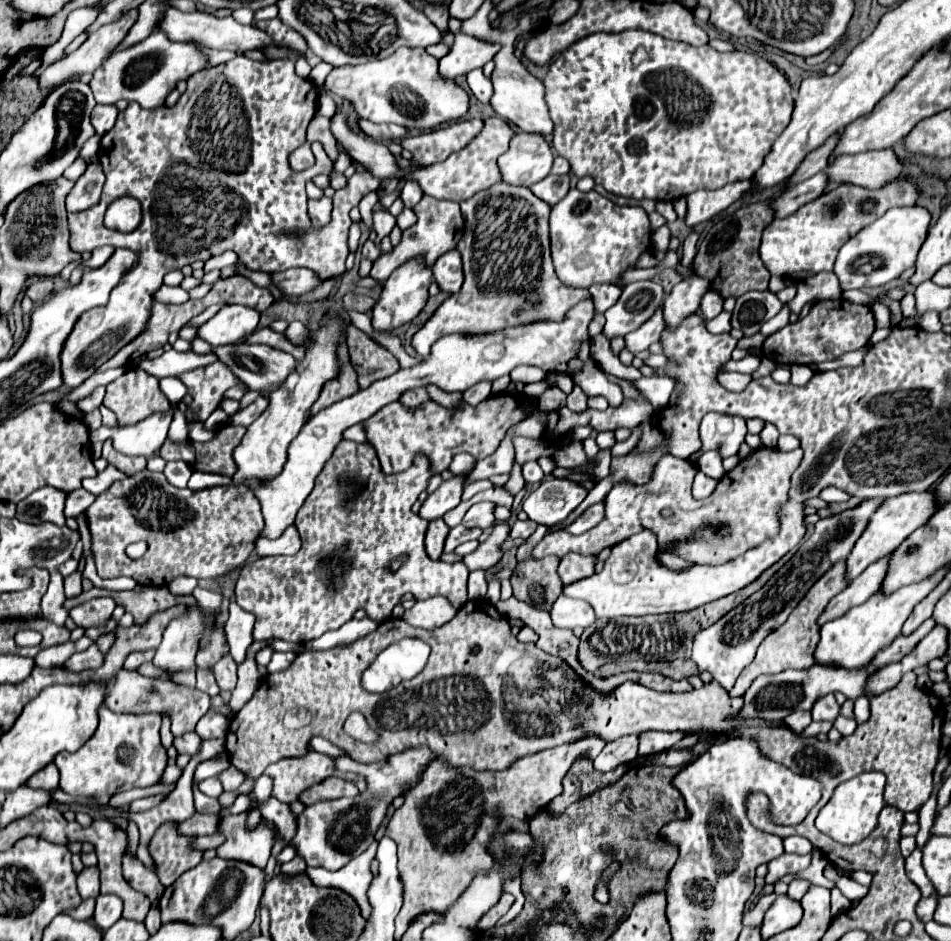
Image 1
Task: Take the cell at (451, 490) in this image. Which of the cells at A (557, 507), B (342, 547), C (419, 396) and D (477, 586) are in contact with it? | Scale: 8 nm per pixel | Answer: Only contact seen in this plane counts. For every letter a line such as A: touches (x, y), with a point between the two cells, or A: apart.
A: apart
B: touches (423, 518)
C: apart
D: apart

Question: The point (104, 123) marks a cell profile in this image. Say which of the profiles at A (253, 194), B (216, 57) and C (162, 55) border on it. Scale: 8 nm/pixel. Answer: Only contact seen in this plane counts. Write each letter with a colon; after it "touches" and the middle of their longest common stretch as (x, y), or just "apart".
A: touches (113, 125)
B: apart
C: touches (105, 104)

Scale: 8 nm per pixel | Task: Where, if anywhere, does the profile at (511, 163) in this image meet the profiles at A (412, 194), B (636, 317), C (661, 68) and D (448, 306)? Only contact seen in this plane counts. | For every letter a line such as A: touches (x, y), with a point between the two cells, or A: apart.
A: apart
B: apart
C: touches (552, 148)
D: touches (515, 184)

